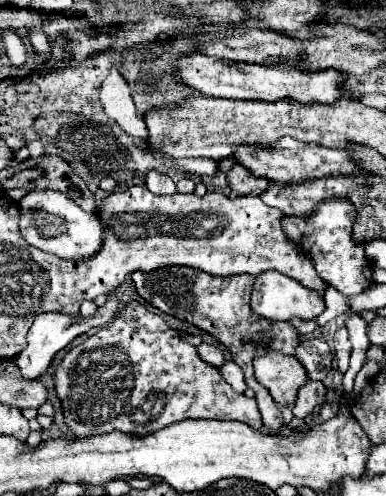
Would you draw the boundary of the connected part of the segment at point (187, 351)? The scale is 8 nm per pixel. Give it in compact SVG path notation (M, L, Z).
M136 300L128 302L112 324L104 326L64 356L56 370L56 394L62 402L66 424L76 438L106 434L112 430L124 430L128 434L152 434L188 418L238 420L254 430L262 430L256 398L246 398L244 394L232 390L220 372L202 362L196 348L180 338L180 332L172 330L162 316L150 312Z

